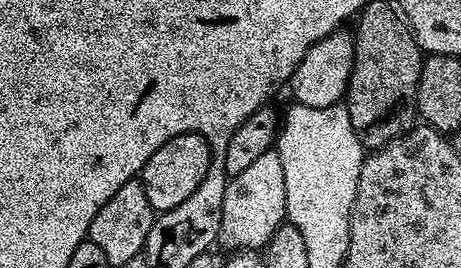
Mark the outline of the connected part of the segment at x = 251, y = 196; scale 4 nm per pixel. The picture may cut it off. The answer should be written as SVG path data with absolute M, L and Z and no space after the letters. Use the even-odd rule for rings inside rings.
M275 148L258 155L246 171L230 178L226 187L226 200L222 203L222 227L219 244L228 251L260 251L272 240L274 231L285 224L286 175L282 175L282 159ZM228 248L228 249L227 249Z

